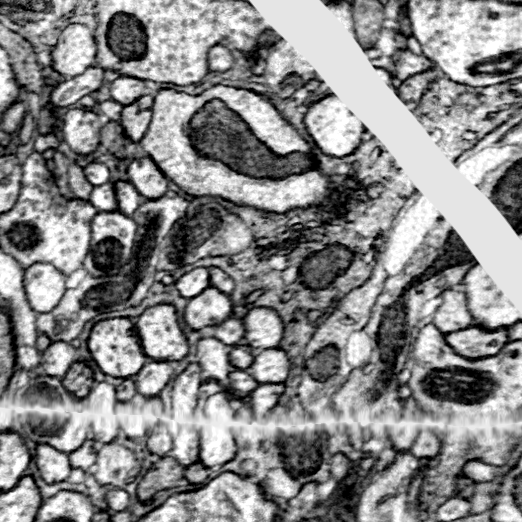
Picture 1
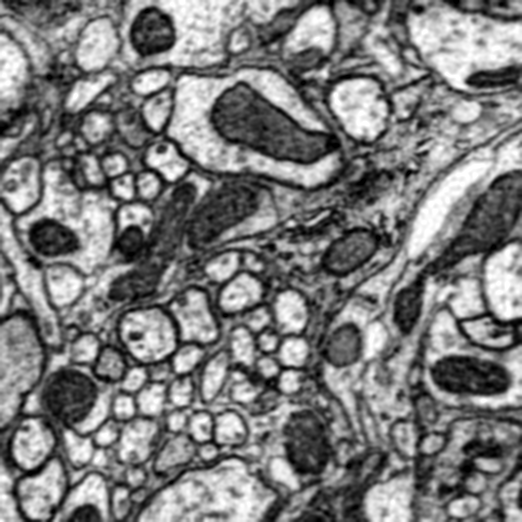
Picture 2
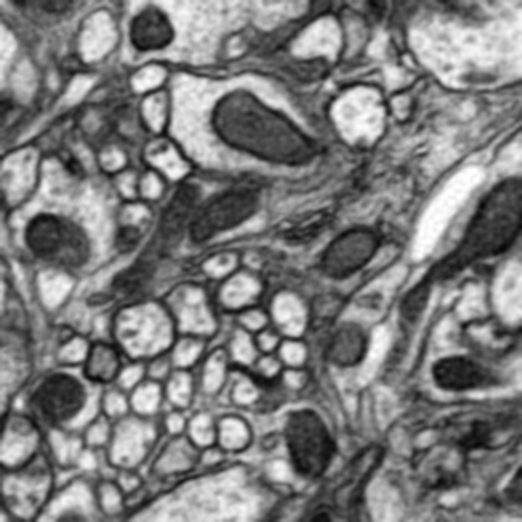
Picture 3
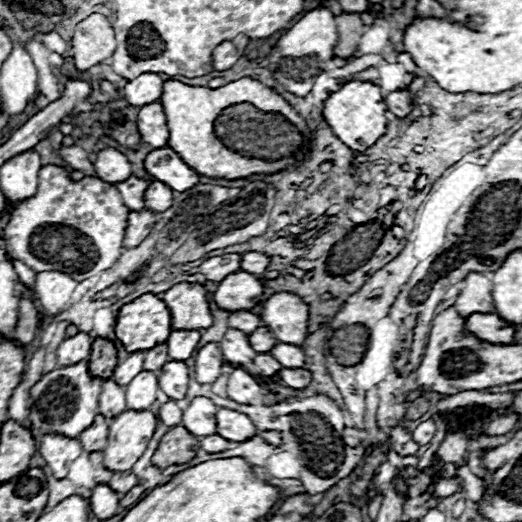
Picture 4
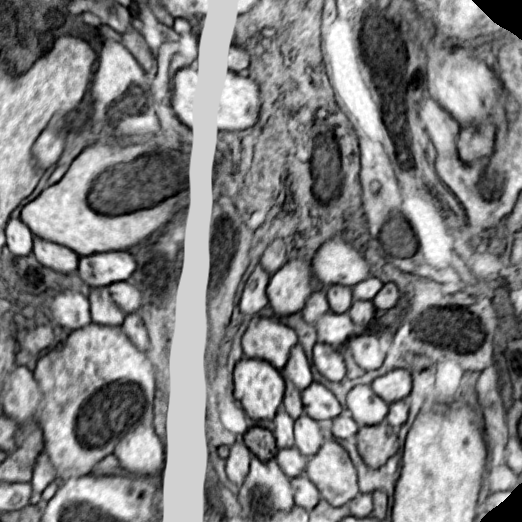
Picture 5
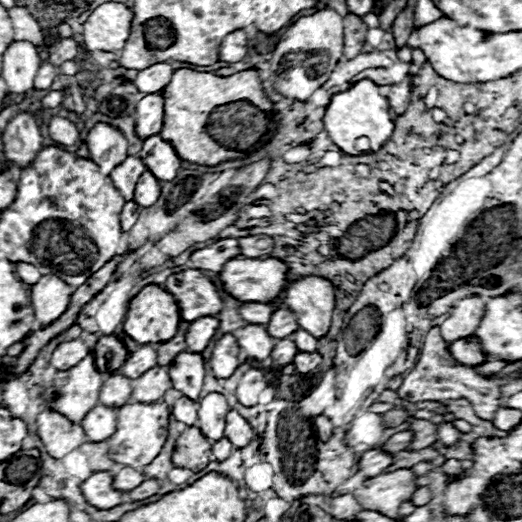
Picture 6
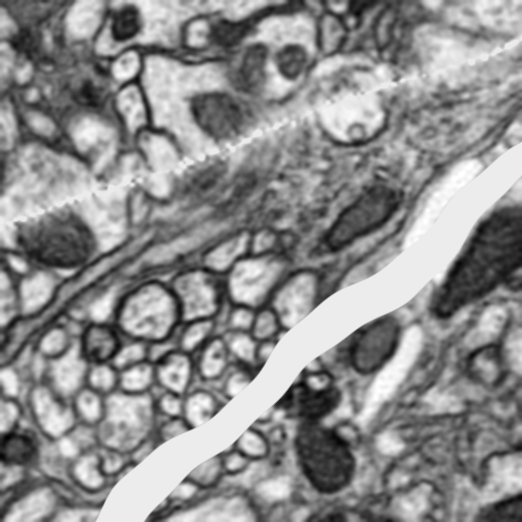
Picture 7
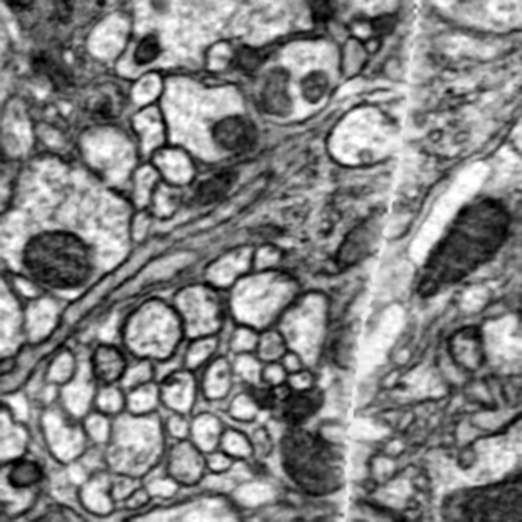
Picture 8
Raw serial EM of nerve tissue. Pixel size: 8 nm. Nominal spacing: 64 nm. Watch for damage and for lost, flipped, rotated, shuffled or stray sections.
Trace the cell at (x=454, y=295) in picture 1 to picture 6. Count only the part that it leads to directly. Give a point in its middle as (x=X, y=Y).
(x=465, y=318)

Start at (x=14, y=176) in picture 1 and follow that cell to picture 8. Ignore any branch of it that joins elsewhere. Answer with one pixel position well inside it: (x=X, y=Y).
(x=17, y=136)

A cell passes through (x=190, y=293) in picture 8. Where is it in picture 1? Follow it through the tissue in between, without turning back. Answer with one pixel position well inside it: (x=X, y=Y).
(x=159, y=335)

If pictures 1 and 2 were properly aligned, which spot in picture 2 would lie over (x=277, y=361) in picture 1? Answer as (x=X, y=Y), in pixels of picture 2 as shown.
(x=297, y=348)

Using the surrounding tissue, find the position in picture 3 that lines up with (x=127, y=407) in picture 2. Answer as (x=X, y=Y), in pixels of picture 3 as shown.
(x=119, y=409)

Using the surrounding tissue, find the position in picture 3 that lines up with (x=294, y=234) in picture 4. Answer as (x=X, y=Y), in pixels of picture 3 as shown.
(x=291, y=230)

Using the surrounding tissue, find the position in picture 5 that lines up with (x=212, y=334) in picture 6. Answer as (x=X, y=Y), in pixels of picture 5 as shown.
(x=305, y=357)

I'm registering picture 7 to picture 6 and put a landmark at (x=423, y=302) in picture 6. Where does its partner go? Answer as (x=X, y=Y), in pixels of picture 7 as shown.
(x=442, y=311)

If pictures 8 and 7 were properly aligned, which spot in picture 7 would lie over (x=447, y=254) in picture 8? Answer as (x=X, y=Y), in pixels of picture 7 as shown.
(x=466, y=274)

